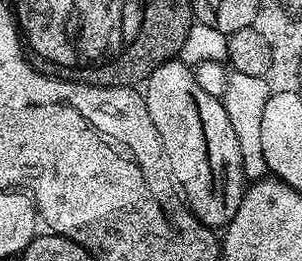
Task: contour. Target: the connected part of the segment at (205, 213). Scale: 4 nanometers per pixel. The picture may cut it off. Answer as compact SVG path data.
M170 59L147 77L144 98L148 105L148 117L152 117L156 133L160 133L162 148L170 163L170 174L174 176L174 182L180 188L186 206L206 227L222 229L232 221L236 209L240 209L244 184L247 182L246 173L242 170L240 141L236 141L236 132L232 129L232 121L228 121L228 113L221 98L217 94L209 95L190 71L193 70L187 64L178 59Z

